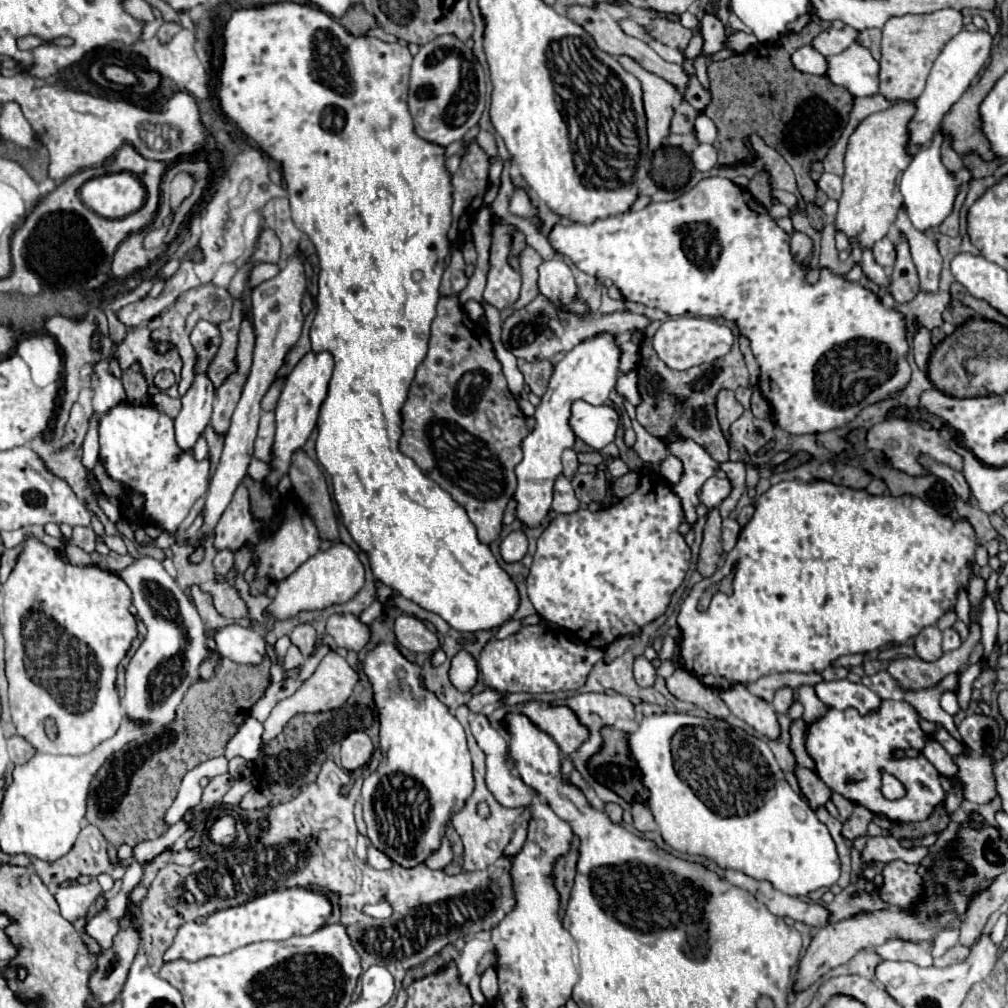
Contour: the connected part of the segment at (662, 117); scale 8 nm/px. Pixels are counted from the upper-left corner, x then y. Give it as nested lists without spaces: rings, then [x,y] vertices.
[[[617,56],[617,62],[631,72],[643,86],[643,108],[647,116],[647,136],[649,136],[649,150],[661,148],[663,140],[669,136],[669,122],[673,116],[673,100],[675,100],[675,86],[671,82],[663,82],[657,74],[643,70],[639,62],[627,56]]]

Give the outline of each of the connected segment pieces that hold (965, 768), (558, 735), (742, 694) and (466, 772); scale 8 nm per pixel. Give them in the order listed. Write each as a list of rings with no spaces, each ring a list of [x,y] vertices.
[[[955,756],[955,766],[959,766],[959,774],[953,778],[953,784],[959,784],[963,790],[963,798],[975,804],[989,802],[995,796],[995,780],[991,774],[991,756]]]
[[[527,702],[527,704],[517,704],[517,706],[511,706],[511,708],[509,706],[497,708],[493,712],[493,716],[489,718],[491,726],[501,730],[503,728],[503,716],[507,712],[521,712],[525,716],[529,716],[531,722],[535,722],[543,732],[547,732],[557,742],[557,746],[563,750],[561,774],[567,780],[571,770],[573,770],[571,752],[575,752],[581,746],[581,742],[587,740],[587,736],[589,736],[587,728],[579,724],[577,716],[565,706],[543,708],[539,702]]]
[[[735,684],[731,686],[731,690],[725,690],[725,692],[715,690],[715,694],[719,694],[725,700],[731,714],[735,714],[739,720],[747,722],[751,728],[755,728],[765,738],[779,740],[781,726],[769,702],[763,702],[763,698],[755,698],[755,694],[751,694],[741,684]]]
[[[379,642],[373,650],[367,652],[361,662],[361,670],[371,682],[373,700],[379,710],[381,724],[381,752],[383,760],[375,774],[365,778],[361,790],[363,818],[367,824],[367,836],[375,848],[385,852],[399,866],[411,868],[435,852],[445,834],[445,822],[453,812],[461,810],[465,800],[473,792],[473,772],[471,756],[465,740],[465,730],[459,720],[449,712],[449,708],[425,686],[423,668],[415,662],[409,662],[395,644]]]

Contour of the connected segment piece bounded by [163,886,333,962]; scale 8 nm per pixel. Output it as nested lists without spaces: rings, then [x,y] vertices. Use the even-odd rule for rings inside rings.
[[[285,888],[285,890],[273,890],[263,896],[257,896],[245,904],[239,904],[235,908],[219,910],[211,914],[203,924],[197,922],[185,922],[169,950],[165,952],[163,960],[189,960],[197,962],[207,956],[223,956],[227,950],[237,950],[241,946],[247,946],[251,942],[261,940],[287,940],[291,936],[307,936],[317,932],[333,914],[333,906],[327,894],[315,892],[311,888]]]

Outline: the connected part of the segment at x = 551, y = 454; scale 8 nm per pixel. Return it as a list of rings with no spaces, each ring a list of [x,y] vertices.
[[[601,334],[593,340],[585,340],[577,344],[555,366],[547,392],[543,394],[541,404],[535,408],[533,414],[535,426],[521,442],[523,460],[515,466],[515,474],[517,474],[517,490],[513,496],[517,502],[515,516],[527,528],[537,528],[551,510],[555,478],[563,474],[561,454],[567,448],[573,448],[575,444],[575,432],[569,426],[573,402],[583,400],[593,406],[605,404],[609,392],[615,388],[617,372],[619,372],[619,348],[613,344],[613,336],[609,334]]]

